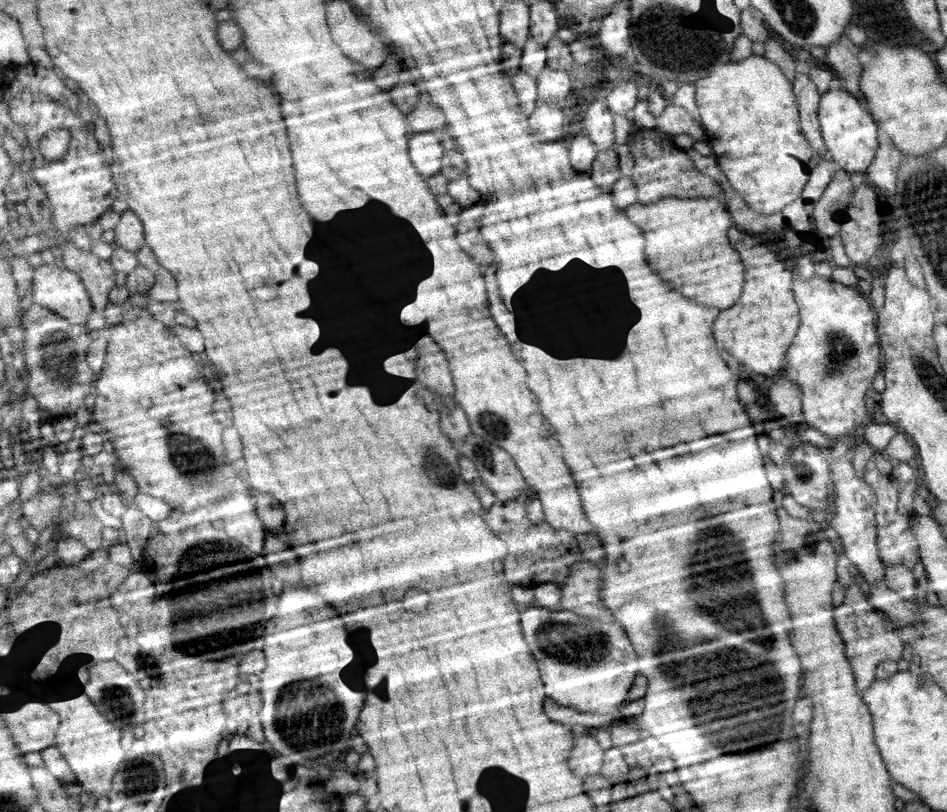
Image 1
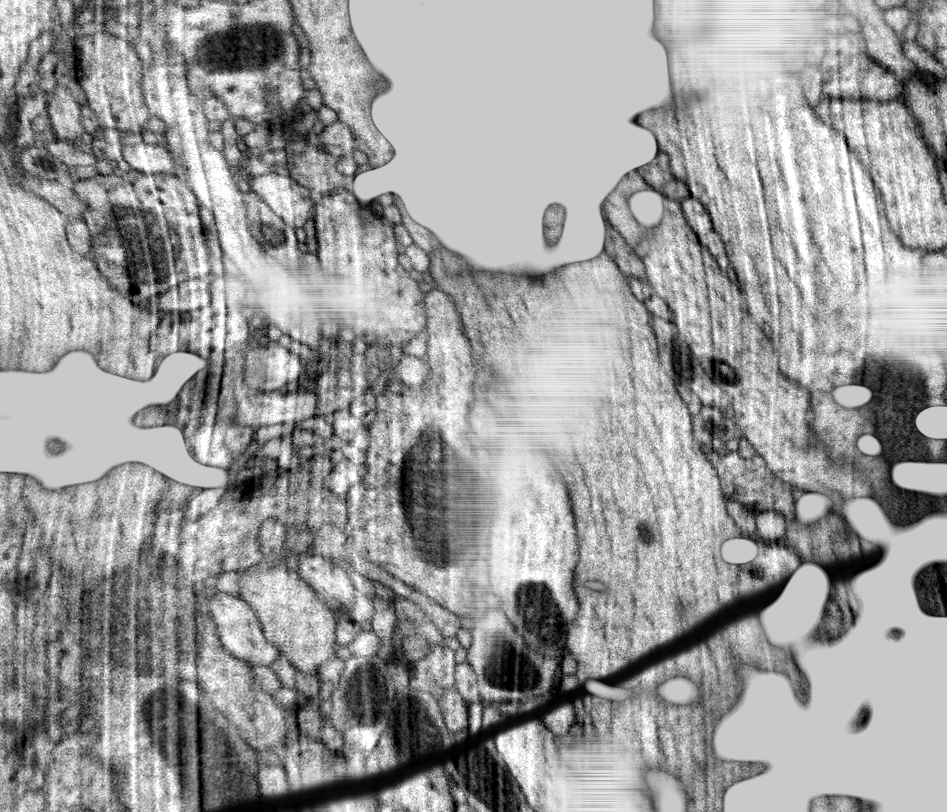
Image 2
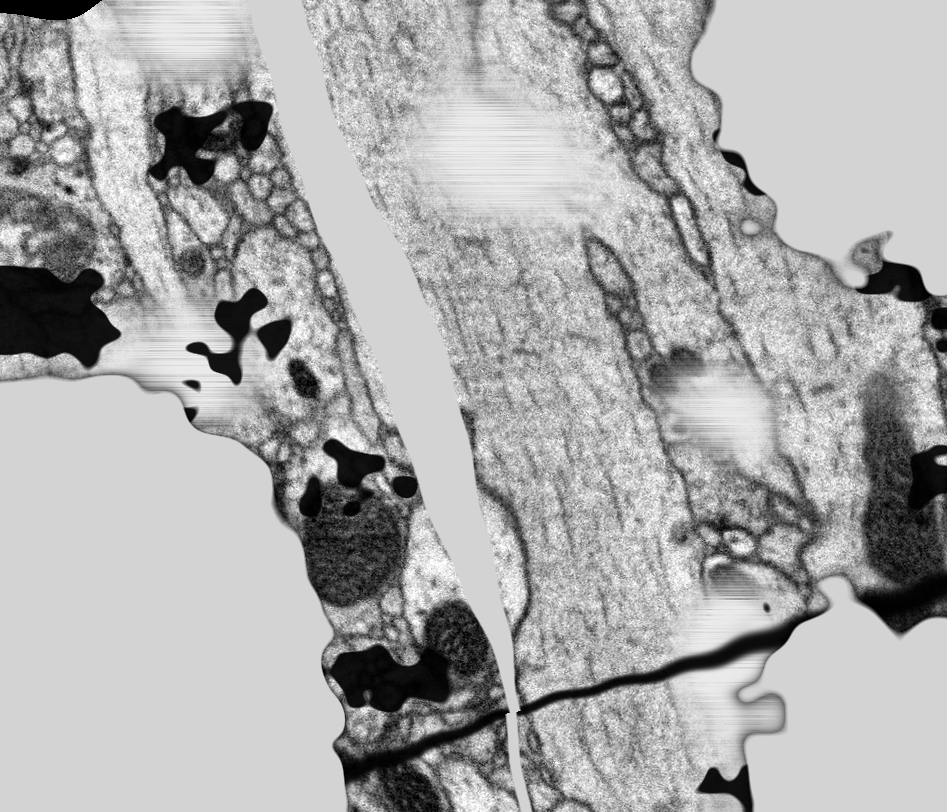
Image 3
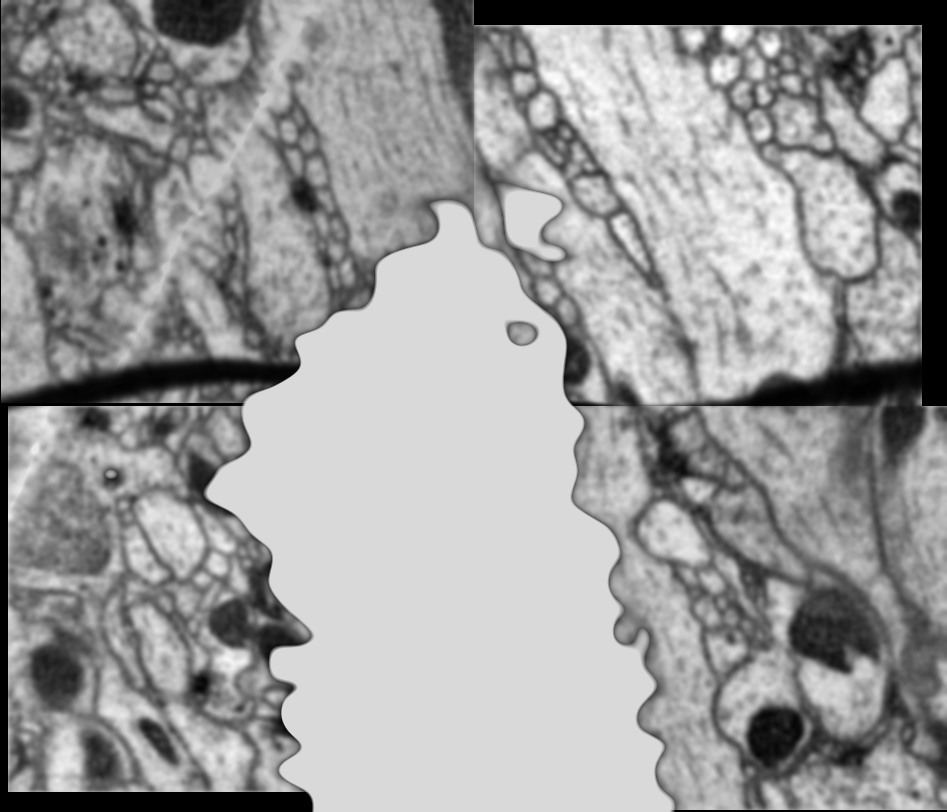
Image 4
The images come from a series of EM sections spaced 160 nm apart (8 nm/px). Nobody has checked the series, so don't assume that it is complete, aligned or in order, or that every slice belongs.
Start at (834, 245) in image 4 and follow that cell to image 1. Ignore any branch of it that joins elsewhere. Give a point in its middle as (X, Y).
(691, 252)

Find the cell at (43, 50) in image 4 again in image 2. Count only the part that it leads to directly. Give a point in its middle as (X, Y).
(64, 117)

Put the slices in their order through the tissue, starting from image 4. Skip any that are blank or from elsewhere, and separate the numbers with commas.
4, 2, 3, 1

